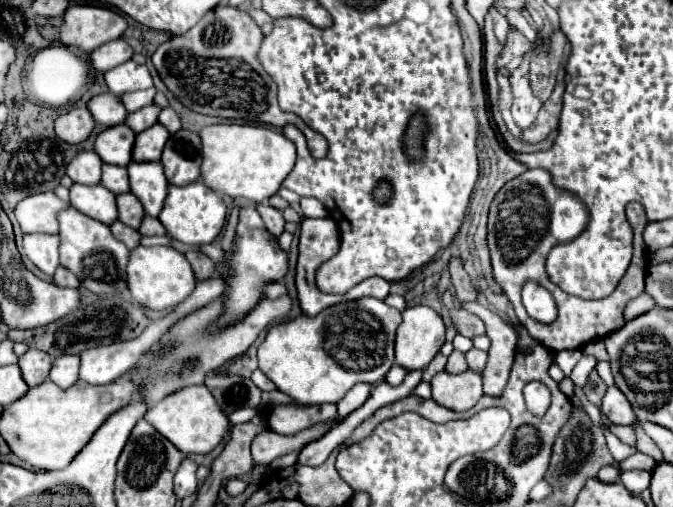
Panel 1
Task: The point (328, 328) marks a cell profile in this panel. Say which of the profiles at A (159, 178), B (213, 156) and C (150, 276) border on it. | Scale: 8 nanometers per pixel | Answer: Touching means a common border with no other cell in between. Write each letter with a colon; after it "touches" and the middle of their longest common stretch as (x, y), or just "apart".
A: apart
B: apart
C: apart

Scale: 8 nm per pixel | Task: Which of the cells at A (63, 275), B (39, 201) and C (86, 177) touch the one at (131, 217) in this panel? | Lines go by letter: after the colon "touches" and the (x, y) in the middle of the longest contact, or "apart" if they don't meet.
A: apart
B: apart
C: apart

